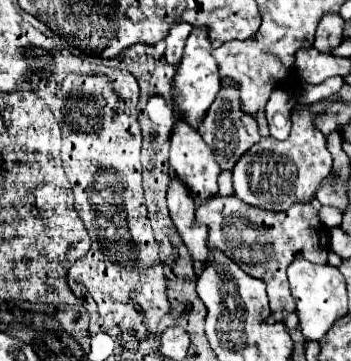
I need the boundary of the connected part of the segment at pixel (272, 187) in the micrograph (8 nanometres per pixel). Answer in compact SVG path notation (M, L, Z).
M321 102L311 108L293 110L291 114L291 134L287 140L265 138L251 146L233 168L233 188L235 196L251 206L259 206L263 210L279 212L287 210L295 202L309 202L319 182L331 172L333 158L327 150L327 136L315 126L315 118L323 116L329 108L329 102Z

